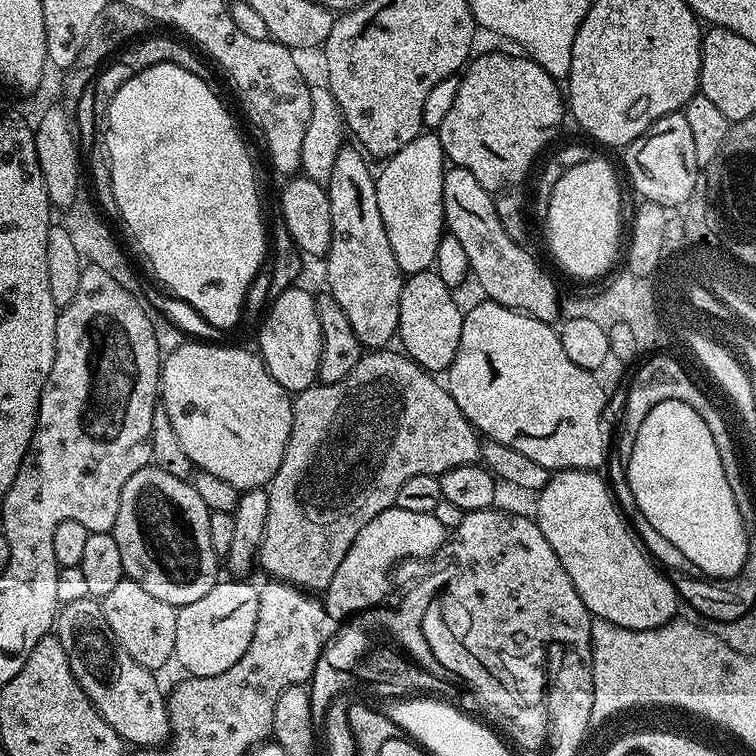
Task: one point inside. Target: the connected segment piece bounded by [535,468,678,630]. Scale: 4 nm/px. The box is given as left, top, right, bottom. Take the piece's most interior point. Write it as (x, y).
(578, 514)

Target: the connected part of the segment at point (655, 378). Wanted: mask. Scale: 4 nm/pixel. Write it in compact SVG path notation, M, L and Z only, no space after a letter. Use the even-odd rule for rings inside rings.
M652 354L648 361L641 366L636 372L636 380L640 384L631 385L628 388L628 396L625 398L625 406L622 415L619 417L620 436L624 437L618 444L618 452L628 452L628 448L632 448L632 443L626 438L632 432L636 432L636 424L640 424L644 412L648 412L648 407L658 406L660 400L671 400L673 398L682 398L694 410L698 410L698 414L702 414L702 422L706 422L706 426L710 426L710 434L714 438L714 446L718 446L720 457L722 458L722 466L726 478L736 476L736 467L738 467L738 458L734 457L732 446L728 441L727 432L724 430L724 424L720 423L723 415L721 409L715 408L708 401L708 396L688 377L688 372L675 360L672 356L660 356L664 354Z

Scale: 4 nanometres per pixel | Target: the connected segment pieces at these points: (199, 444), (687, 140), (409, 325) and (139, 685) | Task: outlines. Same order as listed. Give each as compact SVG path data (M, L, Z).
M185 342L163 357L159 399L178 434L182 449L199 471L209 472L222 478L222 482L230 482L230 486L247 490L267 486L278 466L282 466L282 454L286 454L286 442L292 429L293 397L270 378L263 360L255 351Z
M683 111L671 112L658 118L649 126L648 131L623 149L622 155L624 164L628 167L628 176L640 198L669 210L687 205L694 194L698 165L694 158L694 138L690 134L690 126L686 123Z
M435 270L413 272L404 280L404 285L398 298L398 344L405 356L408 356L424 368L425 372L433 374L447 373L448 367L454 362L454 354L458 354L458 342L462 342L462 322L465 309L455 300L453 289L439 277Z
M83 598L72 600L56 613L54 635L66 650L66 662L74 674L76 684L82 686L86 698L114 726L114 730L129 745L151 750L169 739L168 705L165 693L160 693L160 684L155 680L153 669L138 666L122 650L114 638L110 626L106 626L106 614L100 608L100 600Z

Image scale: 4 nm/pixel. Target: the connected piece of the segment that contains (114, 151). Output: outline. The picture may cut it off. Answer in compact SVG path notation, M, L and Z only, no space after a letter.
M159 64L150 66L141 72L133 72L132 77L114 94L112 105L108 107L108 165L112 171L112 189L118 216L124 219L126 227L132 231L134 239L140 243L152 272L177 296L185 300L202 319L216 328L232 328L240 320L240 311L244 308L244 299L248 296L248 287L256 280L260 272L260 263L266 260L266 224L260 213L260 192L256 189L256 168L252 165L252 156L228 113L228 108L216 97L208 80L198 78L198 74L190 74L190 70L182 70L182 66Z

